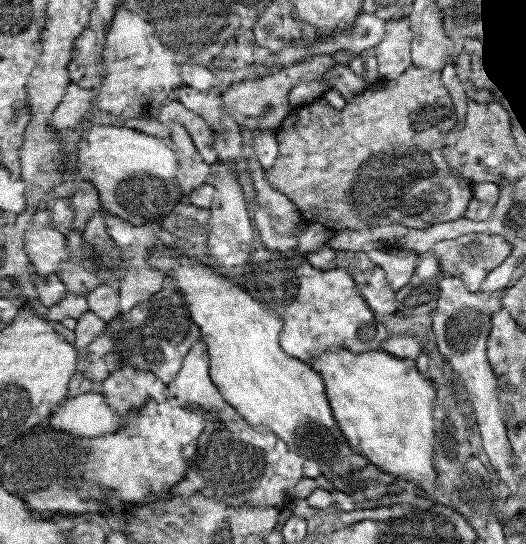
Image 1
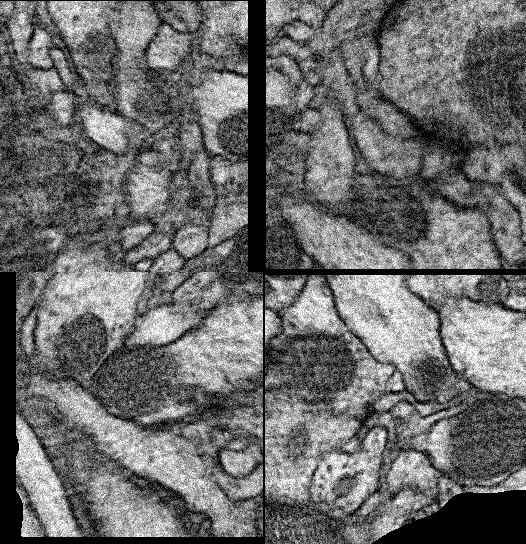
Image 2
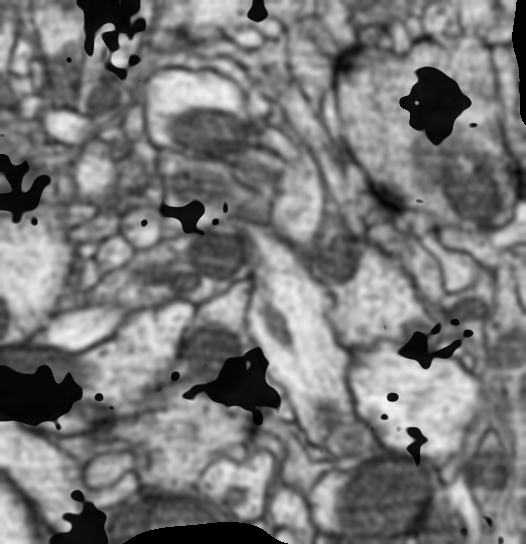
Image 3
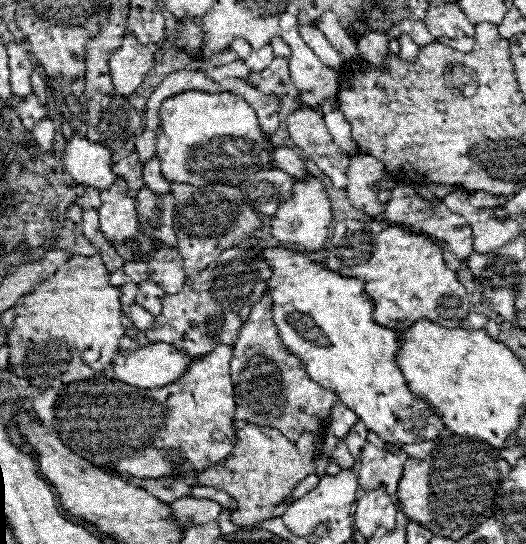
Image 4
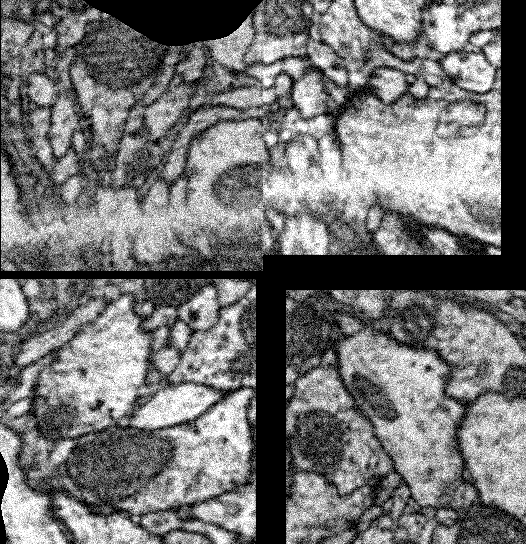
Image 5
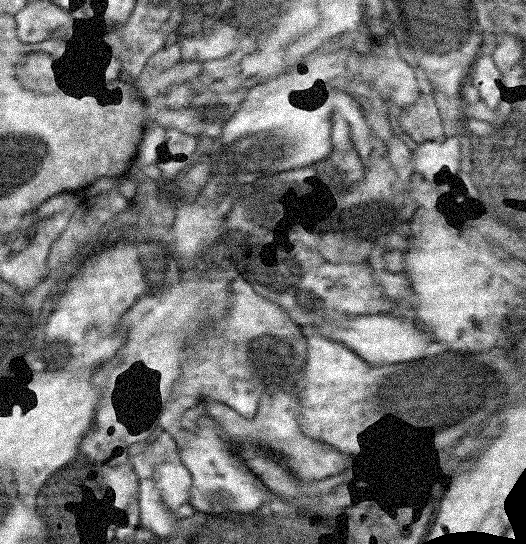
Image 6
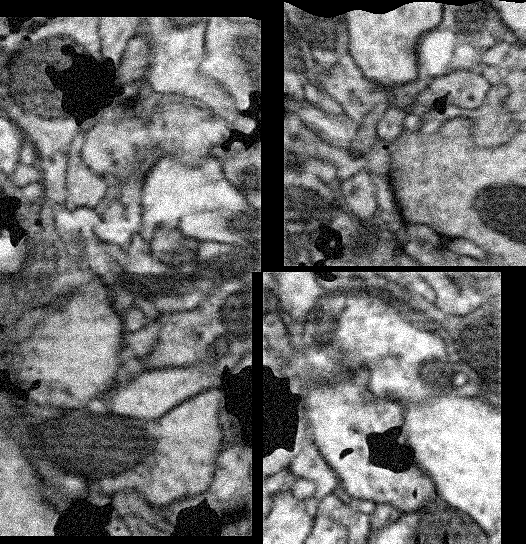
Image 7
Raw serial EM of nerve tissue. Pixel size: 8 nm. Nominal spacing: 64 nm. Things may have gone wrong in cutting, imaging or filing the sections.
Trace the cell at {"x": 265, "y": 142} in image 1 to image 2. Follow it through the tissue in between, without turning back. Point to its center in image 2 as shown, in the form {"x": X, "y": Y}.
{"x": 370, "y": 63}

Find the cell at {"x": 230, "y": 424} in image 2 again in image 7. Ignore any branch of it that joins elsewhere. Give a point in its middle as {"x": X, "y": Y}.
{"x": 230, "y": 492}

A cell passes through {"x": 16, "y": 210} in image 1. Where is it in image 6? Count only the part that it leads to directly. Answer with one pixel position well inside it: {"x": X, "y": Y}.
{"x": 434, "y": 161}

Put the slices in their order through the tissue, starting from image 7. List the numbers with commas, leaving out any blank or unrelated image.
7, 6, 5, 4, 3, 2, 1

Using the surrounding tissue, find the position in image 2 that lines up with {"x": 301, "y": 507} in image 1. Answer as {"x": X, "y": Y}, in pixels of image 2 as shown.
{"x": 383, "y": 418}

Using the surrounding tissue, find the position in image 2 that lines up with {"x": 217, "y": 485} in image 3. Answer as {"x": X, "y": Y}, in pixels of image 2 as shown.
{"x": 328, "y": 482}

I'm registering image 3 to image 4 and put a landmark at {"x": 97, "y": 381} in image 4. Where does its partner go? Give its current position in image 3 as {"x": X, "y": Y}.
{"x": 30, "y": 348}

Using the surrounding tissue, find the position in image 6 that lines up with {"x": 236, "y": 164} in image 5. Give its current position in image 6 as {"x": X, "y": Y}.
{"x": 280, "y": 125}

